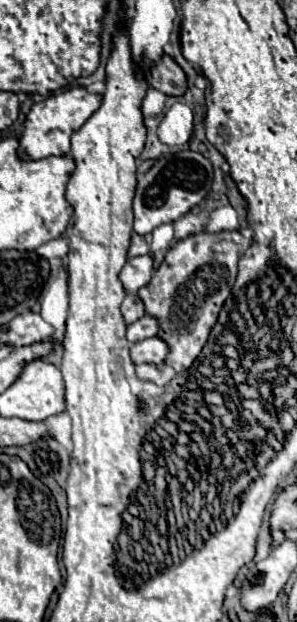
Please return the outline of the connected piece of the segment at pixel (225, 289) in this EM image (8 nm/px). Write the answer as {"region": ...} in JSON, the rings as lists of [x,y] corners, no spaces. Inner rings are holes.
{"region":[[[239,230],[189,234],[167,252],[151,282],[139,290],[139,298],[143,300],[147,314],[159,318],[161,322],[157,336],[169,342],[171,350],[165,362],[173,366],[175,372],[185,372],[191,368],[217,322],[223,302],[231,294],[237,278],[237,262],[241,256],[237,236],[241,238]]]}

